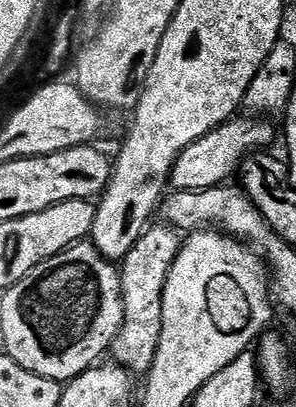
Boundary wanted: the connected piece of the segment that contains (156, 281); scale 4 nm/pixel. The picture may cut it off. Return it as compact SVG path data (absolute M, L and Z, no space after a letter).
M167 224L153 225L138 240L138 244L134 244L119 267L124 300L124 327L112 343L110 354L111 357L116 357L113 358L115 365L124 367L133 375L147 375L148 369L154 364L154 356L162 340L162 300L166 280L170 276L174 260L180 255L181 245L181 231Z

